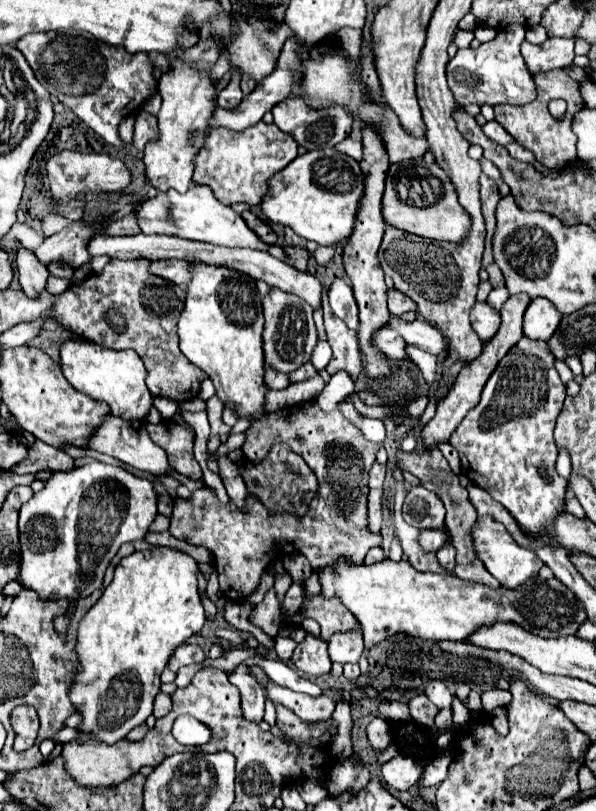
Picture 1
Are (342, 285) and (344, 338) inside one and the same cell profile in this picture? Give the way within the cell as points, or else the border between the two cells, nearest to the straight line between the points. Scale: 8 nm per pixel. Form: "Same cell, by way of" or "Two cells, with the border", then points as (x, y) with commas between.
Two cells, with the border (327, 287), (328, 302), (330, 302), (330, 308), (332, 308), (332, 312), (338, 318), (341, 318), (348, 325), (348, 328), (357, 331)

